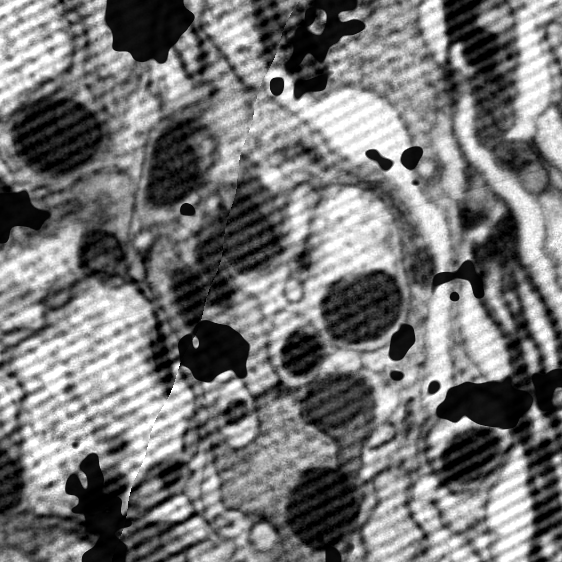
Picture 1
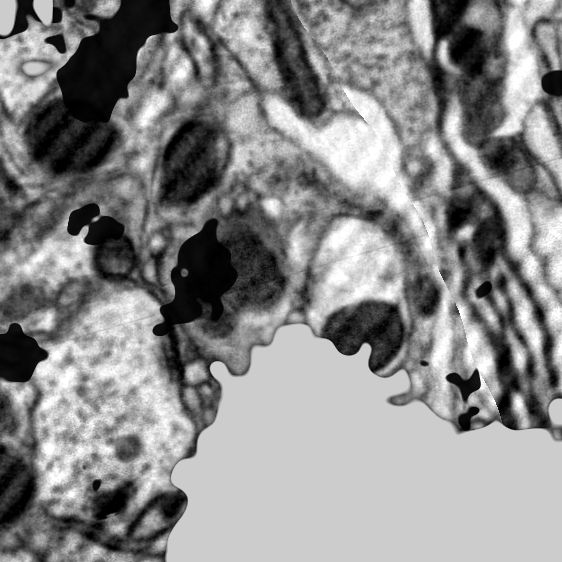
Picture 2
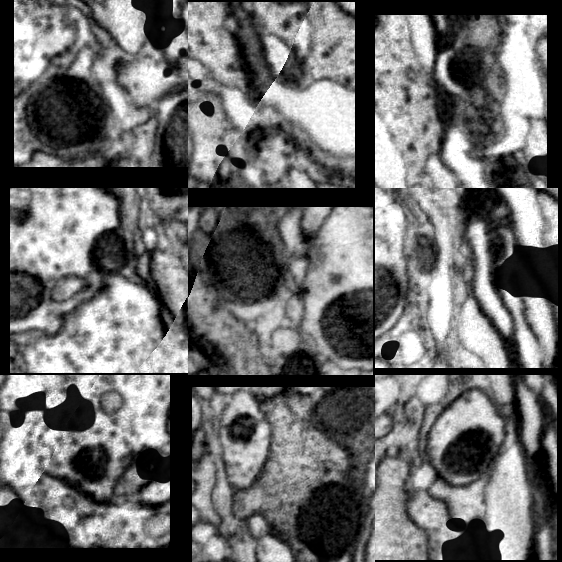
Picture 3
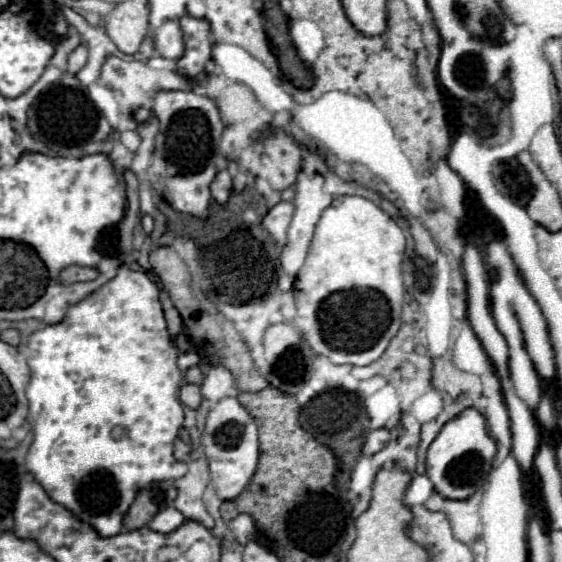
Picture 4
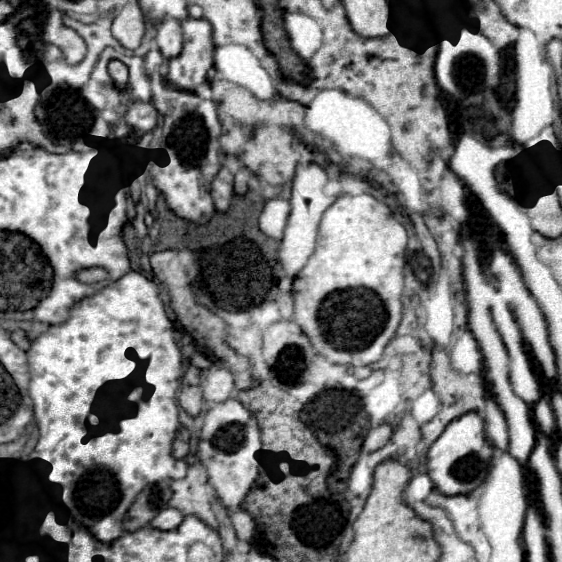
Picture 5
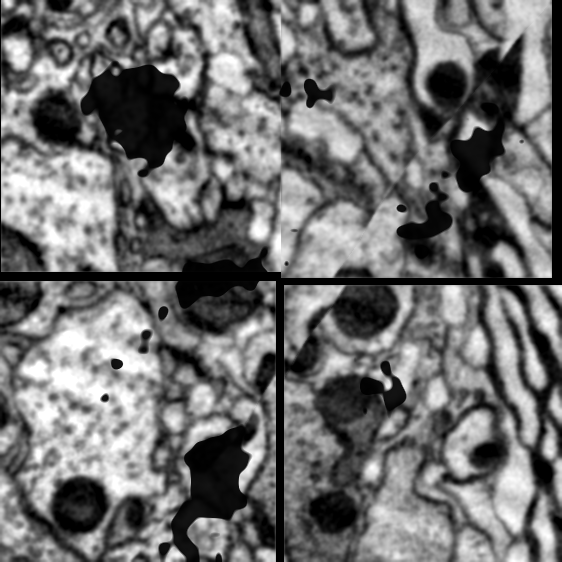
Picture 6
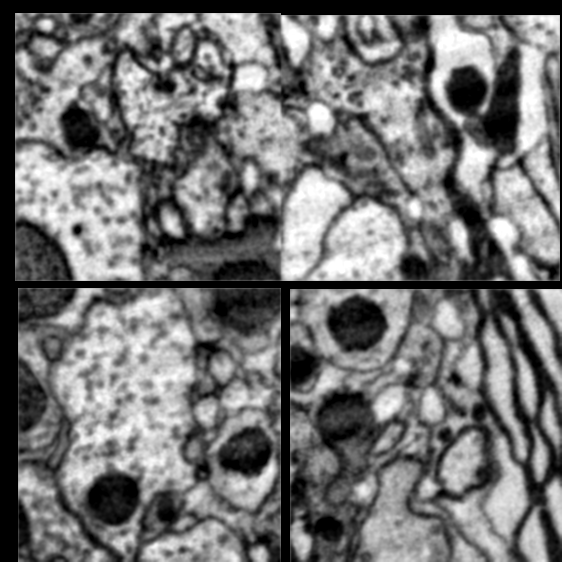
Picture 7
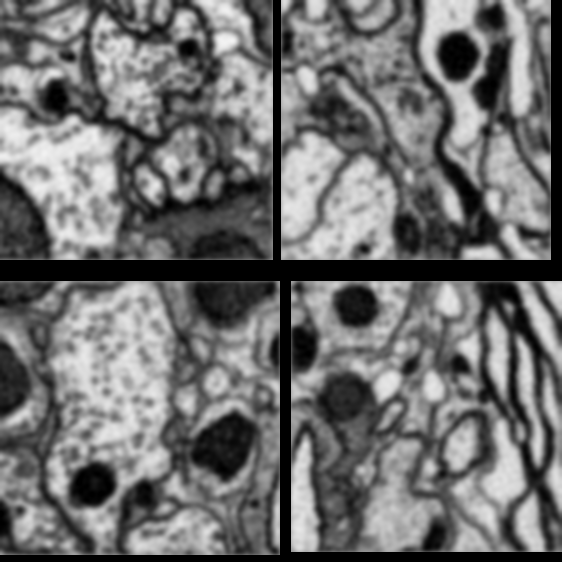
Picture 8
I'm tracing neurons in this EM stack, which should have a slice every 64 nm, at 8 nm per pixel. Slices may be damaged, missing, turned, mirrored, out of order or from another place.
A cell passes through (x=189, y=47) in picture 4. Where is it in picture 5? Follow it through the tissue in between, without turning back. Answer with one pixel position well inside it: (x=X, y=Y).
(x=188, y=71)

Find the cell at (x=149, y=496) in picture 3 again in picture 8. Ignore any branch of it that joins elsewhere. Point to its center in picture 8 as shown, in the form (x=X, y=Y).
(x=164, y=508)

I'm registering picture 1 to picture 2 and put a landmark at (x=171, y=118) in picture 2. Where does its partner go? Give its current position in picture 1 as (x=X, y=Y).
(x=159, y=115)

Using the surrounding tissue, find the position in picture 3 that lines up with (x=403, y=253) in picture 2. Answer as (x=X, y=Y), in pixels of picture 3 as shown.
(x=400, y=213)

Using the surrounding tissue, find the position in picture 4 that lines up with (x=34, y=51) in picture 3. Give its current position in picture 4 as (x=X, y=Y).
(x=30, y=57)

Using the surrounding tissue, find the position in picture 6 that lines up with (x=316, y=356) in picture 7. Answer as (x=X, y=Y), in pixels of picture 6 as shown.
(x=321, y=338)

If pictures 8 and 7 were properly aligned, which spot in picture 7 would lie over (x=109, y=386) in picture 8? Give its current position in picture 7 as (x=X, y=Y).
(x=127, y=400)

